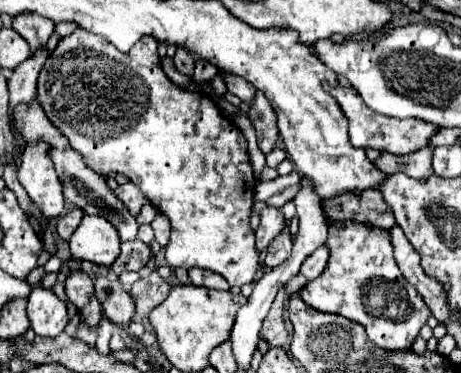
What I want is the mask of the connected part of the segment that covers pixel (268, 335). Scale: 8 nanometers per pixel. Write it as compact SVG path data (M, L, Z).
M302 274L294 276L294 280L290 280L290 284L282 286L278 290L278 296L268 312L268 316L262 322L262 330L260 330L260 338L268 344L268 346L284 346L288 340L288 330L284 326L284 302L290 298L292 292L302 290L306 286L306 278Z

